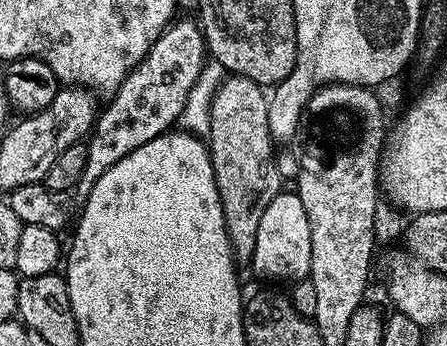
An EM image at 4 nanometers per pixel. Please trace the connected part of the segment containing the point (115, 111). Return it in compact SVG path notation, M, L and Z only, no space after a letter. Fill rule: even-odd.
M178 17L169 23L164 32L149 49L148 56L127 76L117 93L112 95L109 107L102 109L97 121L87 138L89 155L83 168L83 176L75 187L78 199L84 200L91 188L123 156L135 148L143 148L161 134L172 131L178 125L187 96L199 80L199 72L207 61L205 35L198 23L189 18Z

